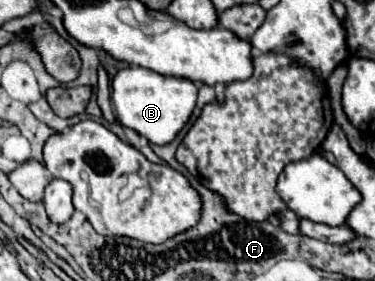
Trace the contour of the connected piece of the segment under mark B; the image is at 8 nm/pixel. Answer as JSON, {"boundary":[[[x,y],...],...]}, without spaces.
{"boundary":[[[136,65],[120,69],[112,79],[112,101],[116,107],[118,123],[144,135],[154,145],[166,145],[178,135],[178,131],[192,115],[196,95],[198,87],[190,79],[164,77]]]}

